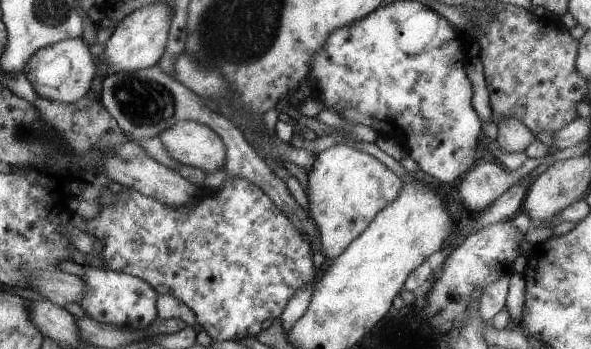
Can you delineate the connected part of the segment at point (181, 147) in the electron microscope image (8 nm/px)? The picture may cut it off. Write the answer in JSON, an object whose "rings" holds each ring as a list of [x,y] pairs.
{"rings":[[[180,121],[157,137],[178,164],[204,173],[220,170],[225,165],[226,147],[206,125]]]}

